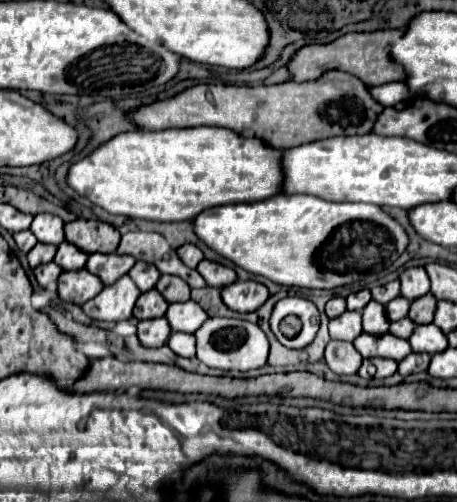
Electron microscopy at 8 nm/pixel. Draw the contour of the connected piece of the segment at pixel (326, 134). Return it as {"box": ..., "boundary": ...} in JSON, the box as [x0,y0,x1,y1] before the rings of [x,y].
{"box":[132,70,384,148],"boundary":[[[332,70],[314,82],[284,82],[274,86],[200,84],[170,100],[142,106],[132,114],[132,120],[142,130],[196,126],[222,126],[236,134],[248,134],[252,130],[252,136],[262,138],[270,146],[294,148],[334,136],[370,134],[382,110],[384,106],[370,96],[370,90],[360,78]]]}

